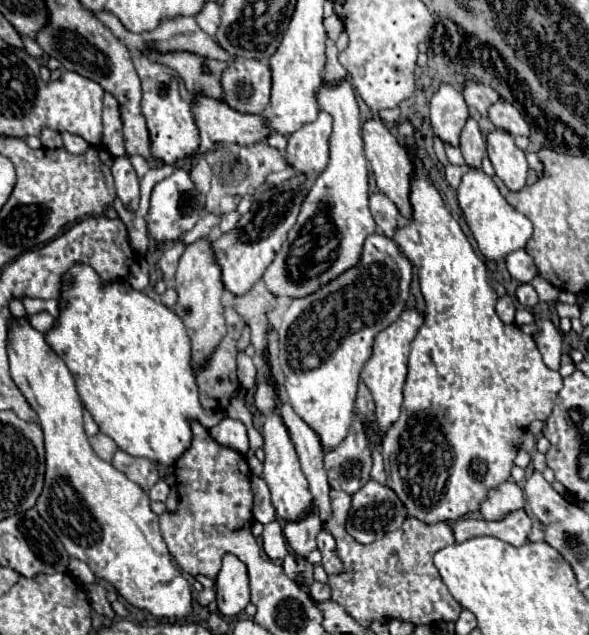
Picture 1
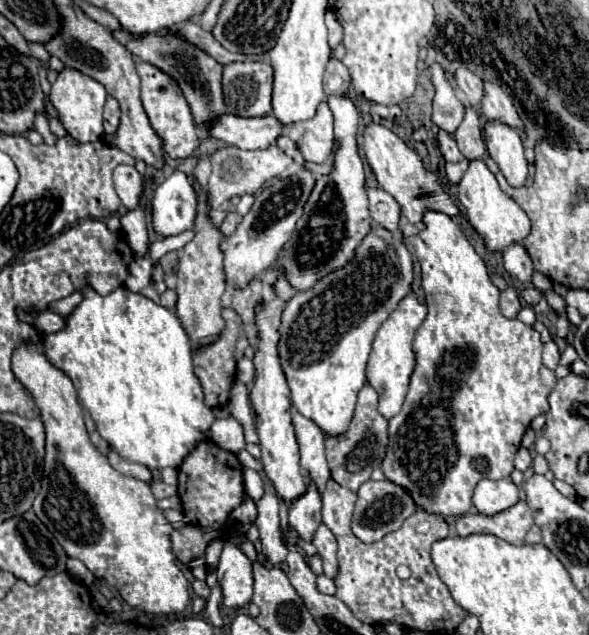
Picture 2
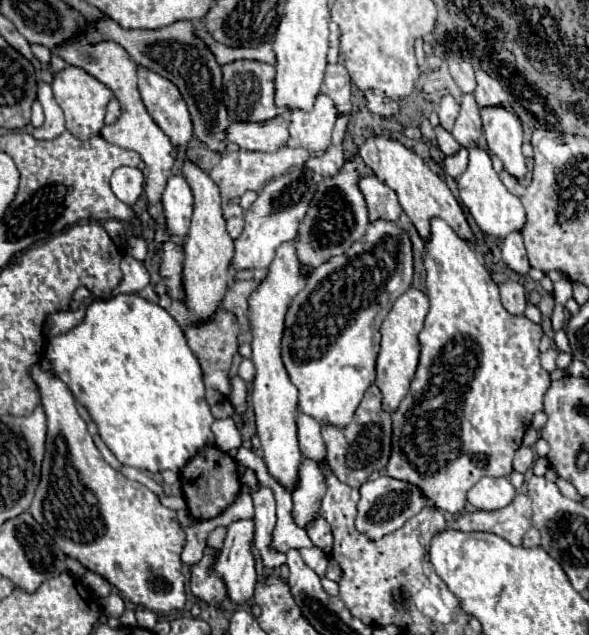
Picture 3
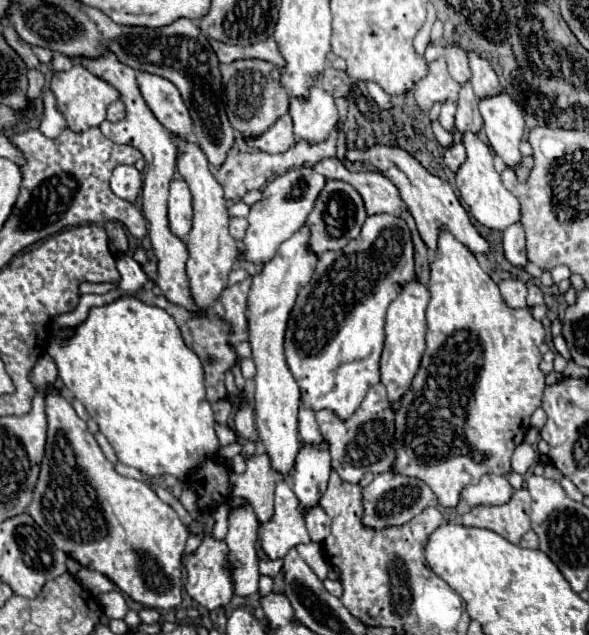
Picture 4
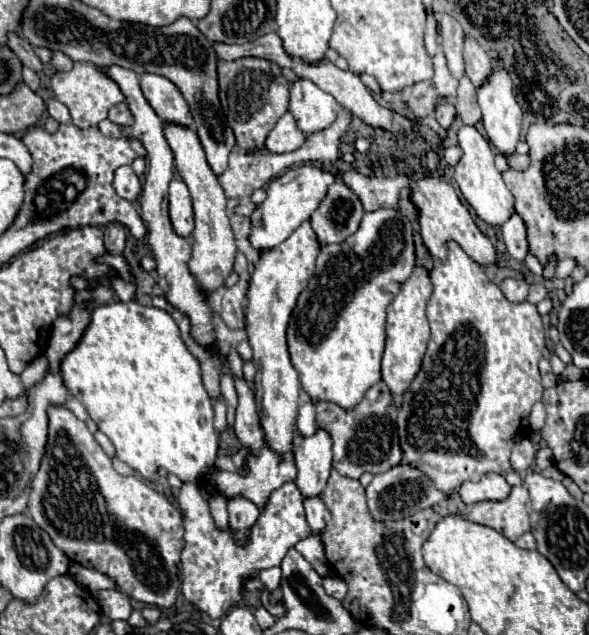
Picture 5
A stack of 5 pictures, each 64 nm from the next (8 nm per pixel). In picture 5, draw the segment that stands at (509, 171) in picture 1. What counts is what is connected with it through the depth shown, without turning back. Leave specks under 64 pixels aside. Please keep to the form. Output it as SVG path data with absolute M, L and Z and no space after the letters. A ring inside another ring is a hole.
M494 58L492 62L492 74L488 80L478 88L478 104L482 108L482 122L486 128L486 134L490 142L498 148L500 154L512 154L516 148L516 142L520 138L520 128L522 128L522 108L516 102L514 96L514 86L510 74L502 66L502 58Z

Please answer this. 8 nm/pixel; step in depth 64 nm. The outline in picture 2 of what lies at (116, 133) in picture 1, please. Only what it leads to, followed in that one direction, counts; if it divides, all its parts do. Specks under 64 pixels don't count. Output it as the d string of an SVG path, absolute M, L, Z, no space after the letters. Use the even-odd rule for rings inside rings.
M108 96L106 106L104 106L104 132L106 134L114 134L116 128L118 128L118 122L120 122L118 102L112 96Z

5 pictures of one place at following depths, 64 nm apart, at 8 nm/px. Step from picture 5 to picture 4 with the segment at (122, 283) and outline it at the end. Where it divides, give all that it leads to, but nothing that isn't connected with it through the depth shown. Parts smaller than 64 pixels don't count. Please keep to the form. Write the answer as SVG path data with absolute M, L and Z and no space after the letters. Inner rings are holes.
M82 284L80 294L106 294L116 288L118 288L118 284Z

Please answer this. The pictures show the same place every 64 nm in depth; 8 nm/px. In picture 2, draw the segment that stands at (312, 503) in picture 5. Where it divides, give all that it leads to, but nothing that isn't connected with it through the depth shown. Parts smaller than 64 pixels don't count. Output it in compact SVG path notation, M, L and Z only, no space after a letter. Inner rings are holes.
M320 524L320 528L316 530L316 536L312 538L312 544L318 548L318 554L324 560L324 574L328 578L334 578L336 570L338 570L338 562L336 562L336 538L328 530L328 526Z

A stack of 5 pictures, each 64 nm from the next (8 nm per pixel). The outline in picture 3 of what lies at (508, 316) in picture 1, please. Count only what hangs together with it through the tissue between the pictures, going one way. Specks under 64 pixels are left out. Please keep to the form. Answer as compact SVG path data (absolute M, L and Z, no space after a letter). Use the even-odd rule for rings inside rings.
M504 282L500 284L500 296L502 304L510 314L522 314L526 308L526 290L518 282Z

